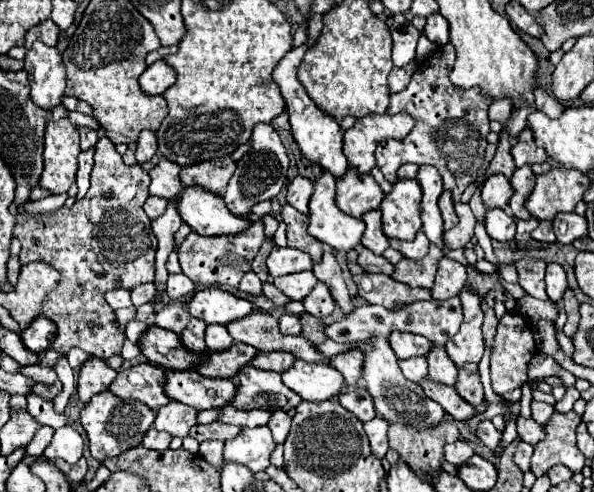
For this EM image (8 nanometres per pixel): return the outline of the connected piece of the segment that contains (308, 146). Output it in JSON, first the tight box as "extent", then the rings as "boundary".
{"extent":[273,46,347,178],"boundary":[[[299,46],[299,48],[293,48],[289,50],[281,62],[277,64],[275,72],[273,72],[273,78],[275,82],[279,84],[281,88],[281,94],[287,102],[287,114],[289,114],[289,120],[291,120],[291,130],[293,130],[293,136],[295,136],[295,142],[301,150],[301,154],[309,160],[317,160],[319,166],[327,172],[331,172],[335,178],[341,178],[341,174],[347,172],[347,158],[343,154],[343,134],[341,134],[341,128],[339,124],[335,122],[333,116],[325,114],[305,92],[303,84],[299,82],[297,78],[297,68],[303,60],[303,54],[307,52],[307,46]]]}

